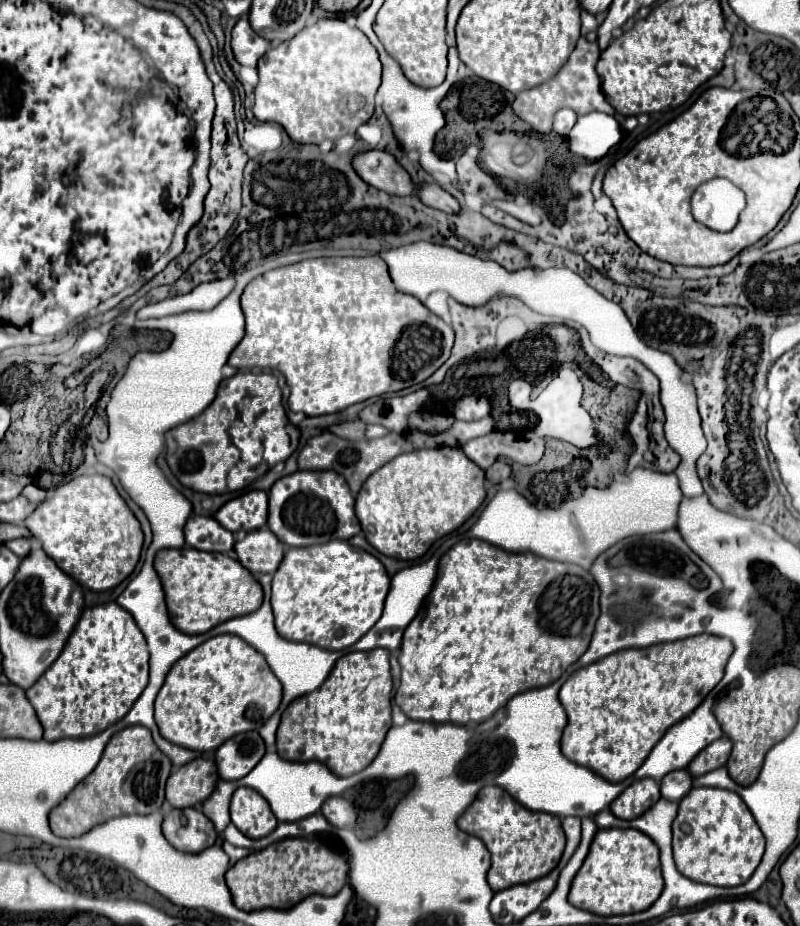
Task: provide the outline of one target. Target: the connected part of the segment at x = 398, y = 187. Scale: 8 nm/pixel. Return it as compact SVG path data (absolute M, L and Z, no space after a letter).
M379 149L359 151L353 157L353 169L365 183L391 195L411 195L415 189L411 177L395 157Z

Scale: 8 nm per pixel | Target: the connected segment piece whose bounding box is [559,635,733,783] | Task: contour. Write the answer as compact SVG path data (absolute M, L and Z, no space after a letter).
M695 635L645 649L623 649L581 667L559 691L569 717L561 739L563 755L607 781L627 779L643 765L665 731L693 713L721 681L731 653L729 639Z

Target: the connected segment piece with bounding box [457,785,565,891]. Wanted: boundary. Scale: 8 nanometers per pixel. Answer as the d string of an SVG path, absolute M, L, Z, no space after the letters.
M487 785L479 791L471 807L457 819L461 831L479 837L491 853L491 869L487 881L493 891L501 891L519 883L529 883L553 871L565 849L565 833L561 819L551 813L539 813L517 803L507 791Z

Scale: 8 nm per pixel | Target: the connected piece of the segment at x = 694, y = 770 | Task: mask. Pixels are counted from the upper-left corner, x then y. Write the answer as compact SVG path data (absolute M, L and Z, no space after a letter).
M721 737L709 747L705 747L705 751L701 751L701 755L697 755L697 759L693 759L693 763L689 763L687 769L693 777L705 775L717 767L723 767L729 755L731 755L731 741L727 737Z

